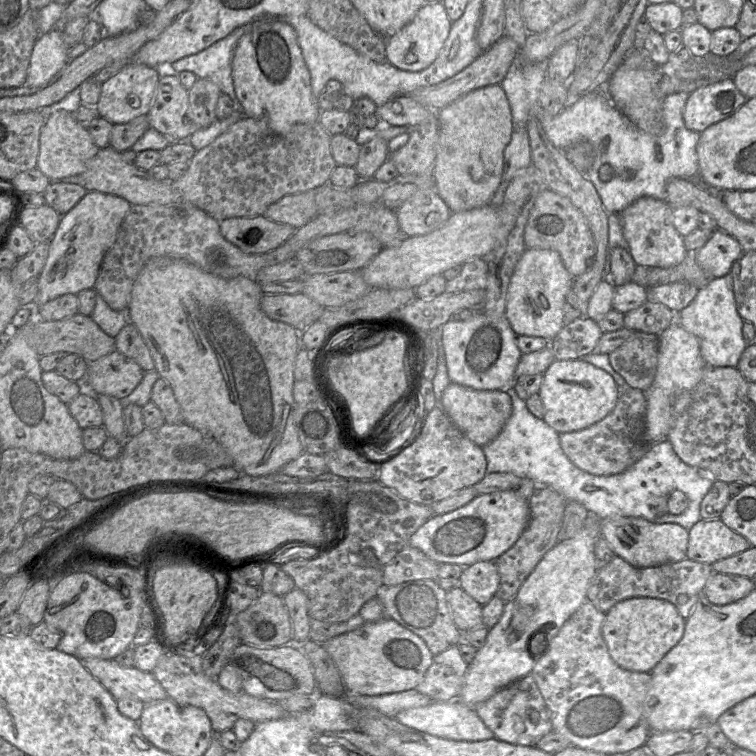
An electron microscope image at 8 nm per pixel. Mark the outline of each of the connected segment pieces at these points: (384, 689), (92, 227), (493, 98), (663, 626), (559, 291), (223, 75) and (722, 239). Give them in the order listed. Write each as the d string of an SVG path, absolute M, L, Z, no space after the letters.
M389 617L335 636L325 643L325 649L341 673L347 696L378 696L415 689L434 657L420 636Z
M87 191L70 211L61 215L56 232L49 241L49 251L45 265L38 276L38 293L30 305L30 321L44 321L38 319L38 309L48 301L65 294L77 295L83 290L93 289L104 255L115 243L122 221L130 208L131 204L122 197L98 191Z
M500 84L473 90L438 113L439 139L433 177L436 191L452 213L488 204L503 181L504 151L514 130Z
M636 597L615 604L606 613L602 636L614 662L624 670L651 673L682 639L686 620L669 601Z
M527 248L511 277L506 302L505 317L514 333L551 341L564 326L565 303L573 281L556 251Z
M258 19L236 28L209 48L174 62L172 64L174 73L189 71L200 79L212 81L234 102L235 110L242 112L234 90L232 59L239 40L255 28L252 24L256 20Z
M715 230L707 243L693 253L697 263L712 278L730 273L734 262L744 253L739 242L722 230Z

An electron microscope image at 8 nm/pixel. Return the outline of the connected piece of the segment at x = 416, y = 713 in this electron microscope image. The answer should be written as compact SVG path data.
M458 699L448 702L431 702L426 706L406 709L393 718L404 726L448 740L481 741L494 738L493 732L478 717L475 710Z

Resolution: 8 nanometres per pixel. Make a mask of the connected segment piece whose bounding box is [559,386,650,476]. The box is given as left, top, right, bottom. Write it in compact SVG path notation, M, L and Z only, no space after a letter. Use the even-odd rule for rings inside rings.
M630 386L621 391L615 408L604 419L588 428L559 434L568 459L590 474L619 474L638 461L650 446L645 440L646 392Z

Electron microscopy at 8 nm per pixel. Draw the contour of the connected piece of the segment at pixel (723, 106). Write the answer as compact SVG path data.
M731 77L711 82L689 94L683 111L684 123L688 129L701 134L709 126L731 116L747 99Z

